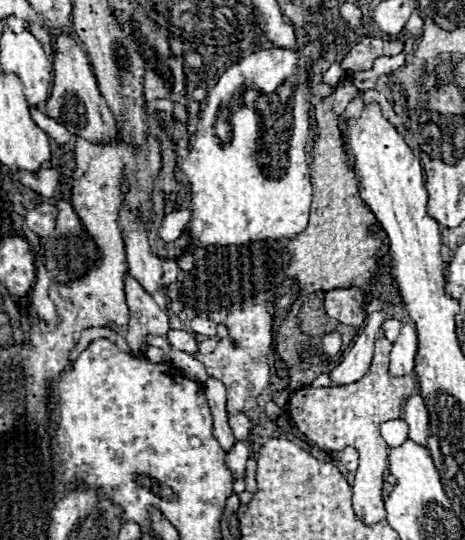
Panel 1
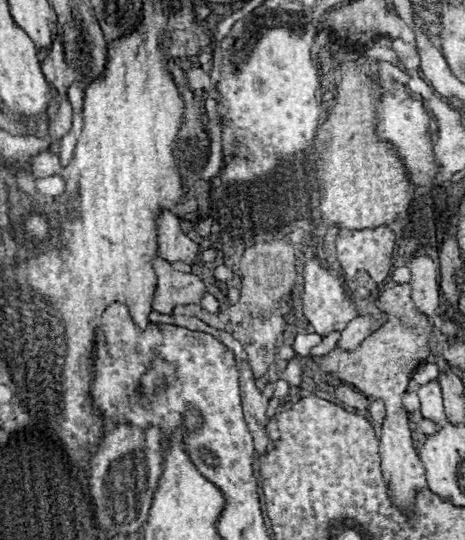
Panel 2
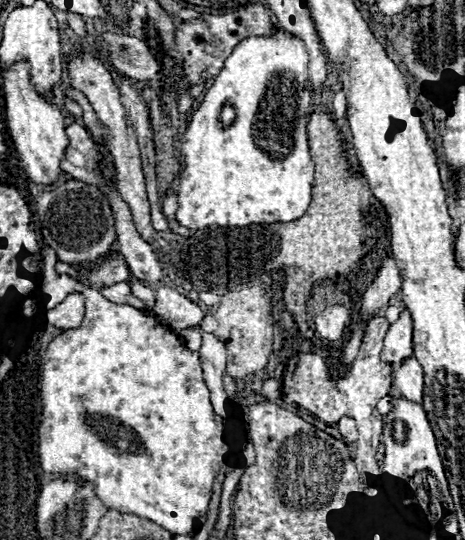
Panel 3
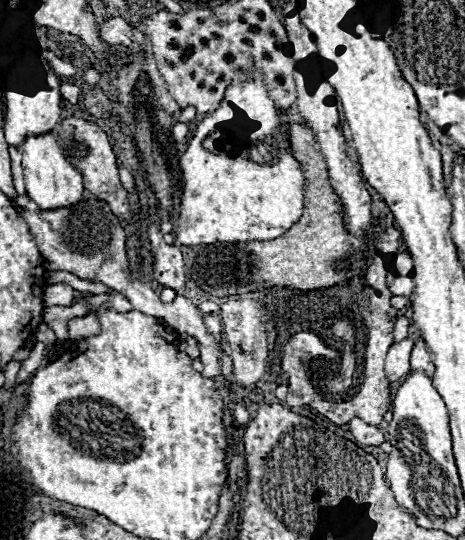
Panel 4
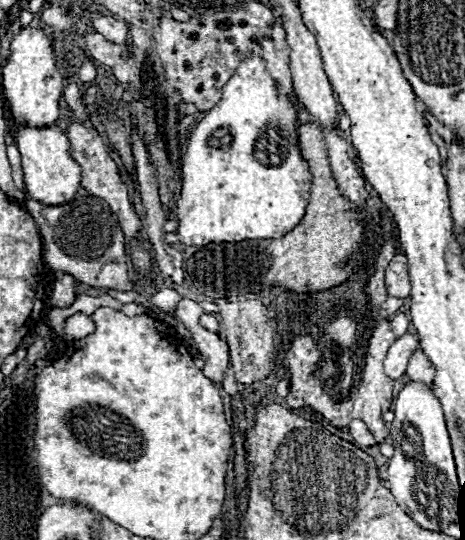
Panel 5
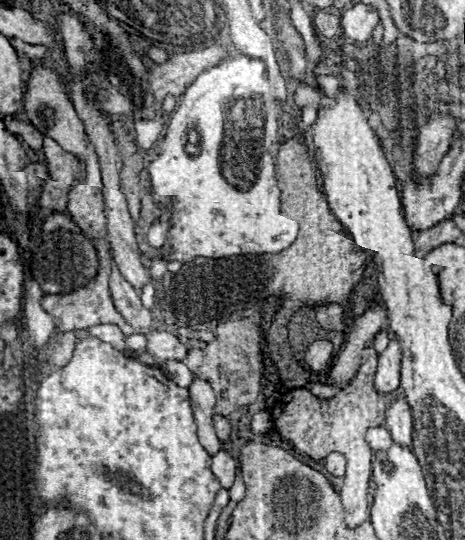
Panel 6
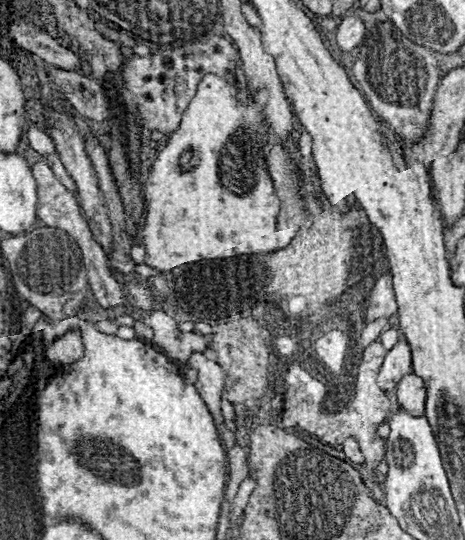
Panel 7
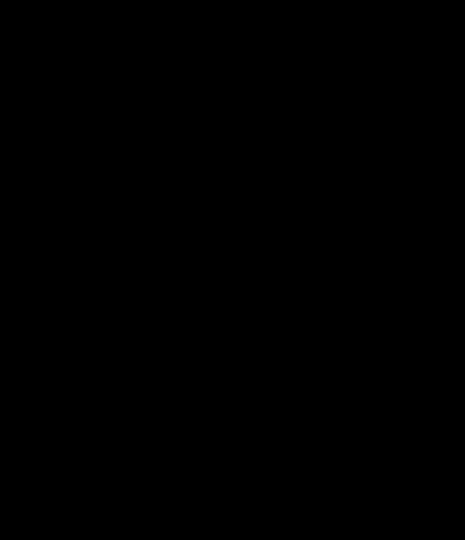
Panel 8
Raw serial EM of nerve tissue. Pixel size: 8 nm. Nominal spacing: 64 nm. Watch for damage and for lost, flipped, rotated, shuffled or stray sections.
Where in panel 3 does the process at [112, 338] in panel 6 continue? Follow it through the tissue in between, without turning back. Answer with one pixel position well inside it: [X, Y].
[117, 294]

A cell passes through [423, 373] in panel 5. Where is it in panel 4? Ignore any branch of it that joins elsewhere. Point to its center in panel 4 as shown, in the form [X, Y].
[421, 361]

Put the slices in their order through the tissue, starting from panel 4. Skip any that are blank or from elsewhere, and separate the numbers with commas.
4, 5, 7, 3, 6, 1, 2

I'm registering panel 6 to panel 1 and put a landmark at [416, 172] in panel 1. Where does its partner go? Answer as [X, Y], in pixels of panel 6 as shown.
[386, 179]

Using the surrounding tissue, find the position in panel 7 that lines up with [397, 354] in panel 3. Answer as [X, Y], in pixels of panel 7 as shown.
[397, 375]

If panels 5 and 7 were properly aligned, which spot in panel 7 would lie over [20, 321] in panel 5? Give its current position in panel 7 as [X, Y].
[11, 346]

